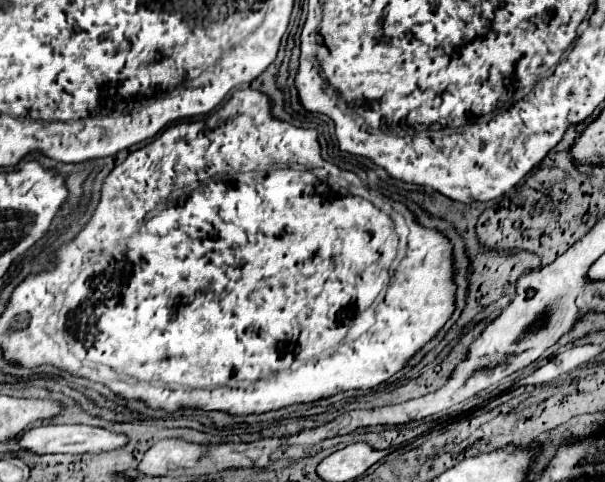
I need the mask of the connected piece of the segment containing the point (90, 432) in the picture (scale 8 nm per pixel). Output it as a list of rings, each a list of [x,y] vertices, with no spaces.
[[[43,425],[27,431],[19,445],[33,453],[99,453],[123,447],[125,435],[93,425]]]

